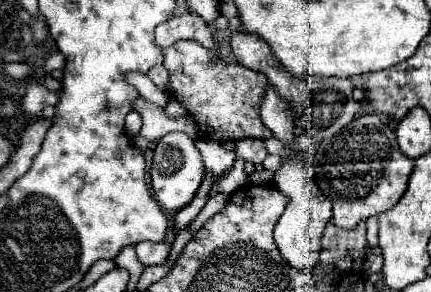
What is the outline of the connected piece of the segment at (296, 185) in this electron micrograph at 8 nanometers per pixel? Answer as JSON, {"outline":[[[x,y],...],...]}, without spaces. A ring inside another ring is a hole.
{"outline":[[[292,151],[288,161],[282,163],[282,167],[274,173],[274,183],[278,191],[282,191],[286,197],[290,197],[290,203],[280,217],[280,221],[274,227],[274,239],[276,245],[282,253],[282,257],[292,265],[294,269],[316,269],[318,259],[320,259],[320,249],[322,249],[322,235],[332,219],[332,205],[330,201],[316,189],[310,181],[306,161],[302,159],[302,151]]]}

